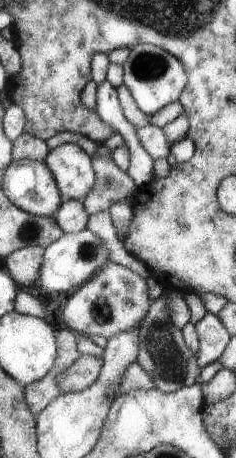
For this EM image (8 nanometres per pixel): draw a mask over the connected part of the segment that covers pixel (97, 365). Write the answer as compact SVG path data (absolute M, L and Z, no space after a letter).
M79 355L73 366L63 370L55 380L59 382L59 390L75 392L85 390L98 380L102 373L104 358L93 355Z

